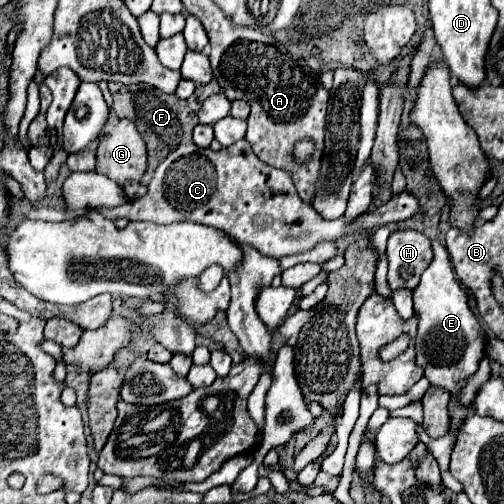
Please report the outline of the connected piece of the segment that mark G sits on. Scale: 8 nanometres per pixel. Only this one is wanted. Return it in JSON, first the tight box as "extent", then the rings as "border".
{"extent":[96,120,148,186],"border":[[[118,120],[96,152],[96,172],[124,186],[126,182],[140,182],[148,166],[146,144],[130,120]]]}

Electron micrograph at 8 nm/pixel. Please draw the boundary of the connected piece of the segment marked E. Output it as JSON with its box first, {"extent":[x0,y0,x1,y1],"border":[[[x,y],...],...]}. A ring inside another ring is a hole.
{"extent":[414,240,484,392],"border":[[[432,240],[432,252],[434,258],[424,270],[420,284],[414,288],[414,312],[420,316],[416,362],[424,368],[424,374],[432,386],[456,392],[462,382],[476,372],[478,362],[484,356],[484,340],[480,340],[482,328],[468,308],[468,294],[456,280],[448,250],[438,240]]]}

